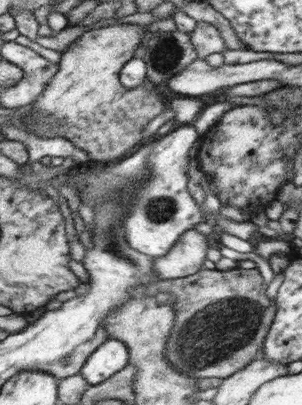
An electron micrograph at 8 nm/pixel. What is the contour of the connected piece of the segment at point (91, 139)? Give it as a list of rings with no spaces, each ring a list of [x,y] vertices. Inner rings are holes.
[[[115,23],[104,27],[89,29],[83,33],[65,53],[61,54],[59,71],[56,77],[45,88],[45,93],[37,98],[37,102],[29,105],[31,114],[25,118],[29,132],[51,139],[63,137],[70,139],[79,149],[87,149],[91,160],[106,162],[119,159],[131,149],[140,147],[146,142],[145,129],[158,115],[167,110],[167,103],[162,103],[159,95],[147,85],[127,88],[120,81],[120,74],[129,60],[141,54],[141,39],[147,33],[146,25]]]

